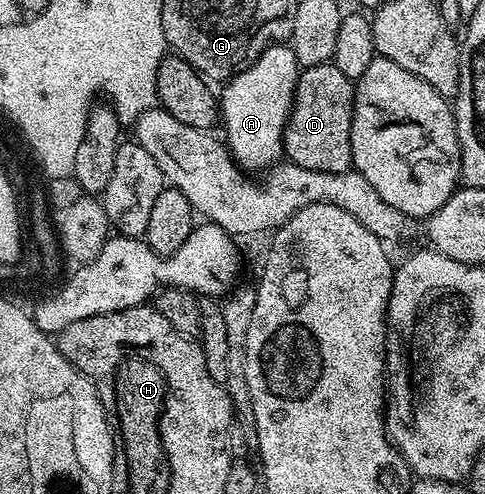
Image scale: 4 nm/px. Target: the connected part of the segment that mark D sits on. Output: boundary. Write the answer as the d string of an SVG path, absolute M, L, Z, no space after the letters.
M332 63L307 66L297 75L293 109L285 124L283 153L294 165L312 171L347 172L353 169L351 127L355 85Z

